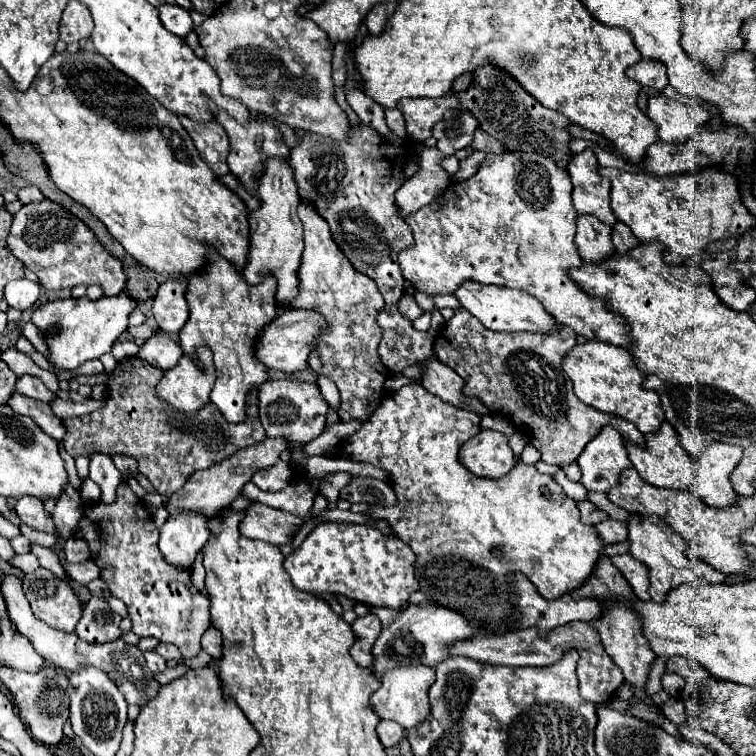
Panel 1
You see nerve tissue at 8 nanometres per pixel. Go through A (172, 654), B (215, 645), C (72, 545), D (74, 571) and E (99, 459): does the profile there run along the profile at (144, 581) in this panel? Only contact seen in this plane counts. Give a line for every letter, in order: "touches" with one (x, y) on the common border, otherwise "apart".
A: touches (175, 645)
B: touches (202, 637)
C: touches (86, 543)
D: touches (95, 566)
E: touches (114, 495)

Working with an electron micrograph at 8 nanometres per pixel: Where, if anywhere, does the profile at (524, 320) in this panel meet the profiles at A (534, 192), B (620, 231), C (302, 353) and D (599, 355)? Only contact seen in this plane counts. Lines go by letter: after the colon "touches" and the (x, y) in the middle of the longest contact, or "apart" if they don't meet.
A: touches (512, 288)
B: apart
C: apart
D: apart

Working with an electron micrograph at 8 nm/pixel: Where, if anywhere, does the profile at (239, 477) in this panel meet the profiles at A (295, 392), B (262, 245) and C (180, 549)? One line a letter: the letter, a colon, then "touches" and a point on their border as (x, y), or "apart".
A: touches (281, 436)
B: apart
C: touches (192, 509)

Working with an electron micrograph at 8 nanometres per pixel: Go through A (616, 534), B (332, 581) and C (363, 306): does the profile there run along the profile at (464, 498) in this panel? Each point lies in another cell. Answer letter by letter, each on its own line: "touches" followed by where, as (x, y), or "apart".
A: touches (598, 535)
B: touches (415, 559)
C: touches (376, 408)

